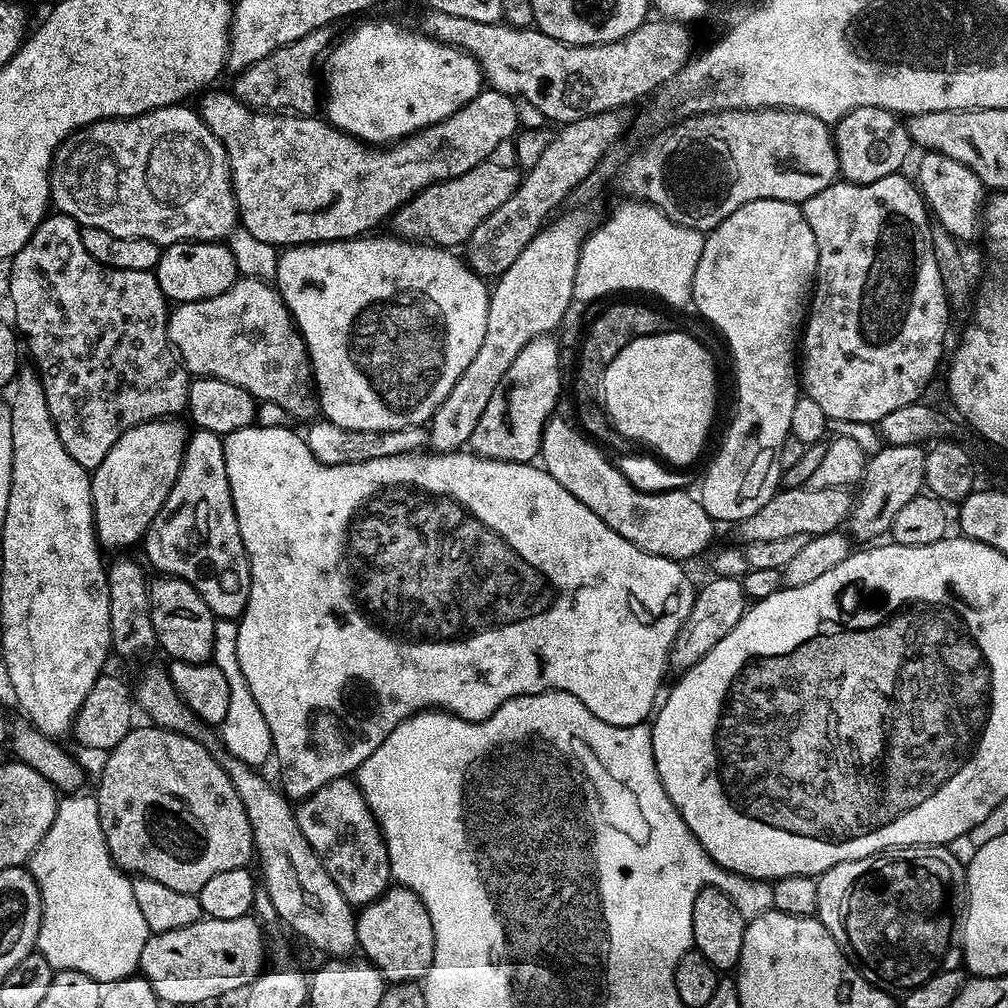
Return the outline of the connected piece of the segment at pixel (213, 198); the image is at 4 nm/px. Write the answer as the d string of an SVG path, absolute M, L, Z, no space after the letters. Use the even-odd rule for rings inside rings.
M172 104L168 108L159 108L153 112L144 112L141 116L130 116L127 120L100 120L96 124L89 124L79 132L73 132L59 148L56 157L52 159L50 173L50 192L54 197L54 208L57 213L63 214L83 225L84 228L101 228L106 234L114 234L118 238L131 240L149 240L161 246L182 244L193 240L211 240L224 242L235 228L238 228L238 213L236 210L236 195L232 193L232 171L228 165L228 155L222 142L214 136L211 130L204 125L199 111L192 112L188 106Z

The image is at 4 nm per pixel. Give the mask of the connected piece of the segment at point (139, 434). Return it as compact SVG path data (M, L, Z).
M176 418L148 420L125 428L124 433L110 446L106 458L91 473L92 478L92 512L96 515L96 539L101 549L132 548L141 543L148 527L156 523L156 516L162 510L170 490L180 473L184 461L184 447L188 445L189 429L180 425Z

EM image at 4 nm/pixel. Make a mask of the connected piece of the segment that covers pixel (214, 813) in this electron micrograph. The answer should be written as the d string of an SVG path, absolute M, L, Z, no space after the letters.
M133 727L132 731L126 734L126 738L122 738L122 742L118 742L118 746L114 746L107 753L108 761L105 762L104 769L100 772L100 785L94 789L94 795L98 802L98 818L102 822L102 834L106 838L106 846L110 850L112 861L116 863L121 872L131 874L136 878L145 876L154 882L162 882L162 886L170 886L170 890L199 894L202 886L206 886L206 882L210 882L210 878L214 878L214 874L222 874L222 870L243 868L249 863L248 859L253 859L252 827L248 821L246 810L242 806L242 798L238 798L238 790L234 790L226 770L222 770L222 766L218 766L218 762L207 748L202 747L197 740L191 740L189 736L183 736L165 728L147 727Z

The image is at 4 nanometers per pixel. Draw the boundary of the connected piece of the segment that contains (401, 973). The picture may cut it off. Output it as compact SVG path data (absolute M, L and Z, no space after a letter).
M399 886L389 887L372 904L363 905L356 912L356 942L363 959L373 964L388 984L423 981L432 965L436 945L434 926L422 898L414 890Z

